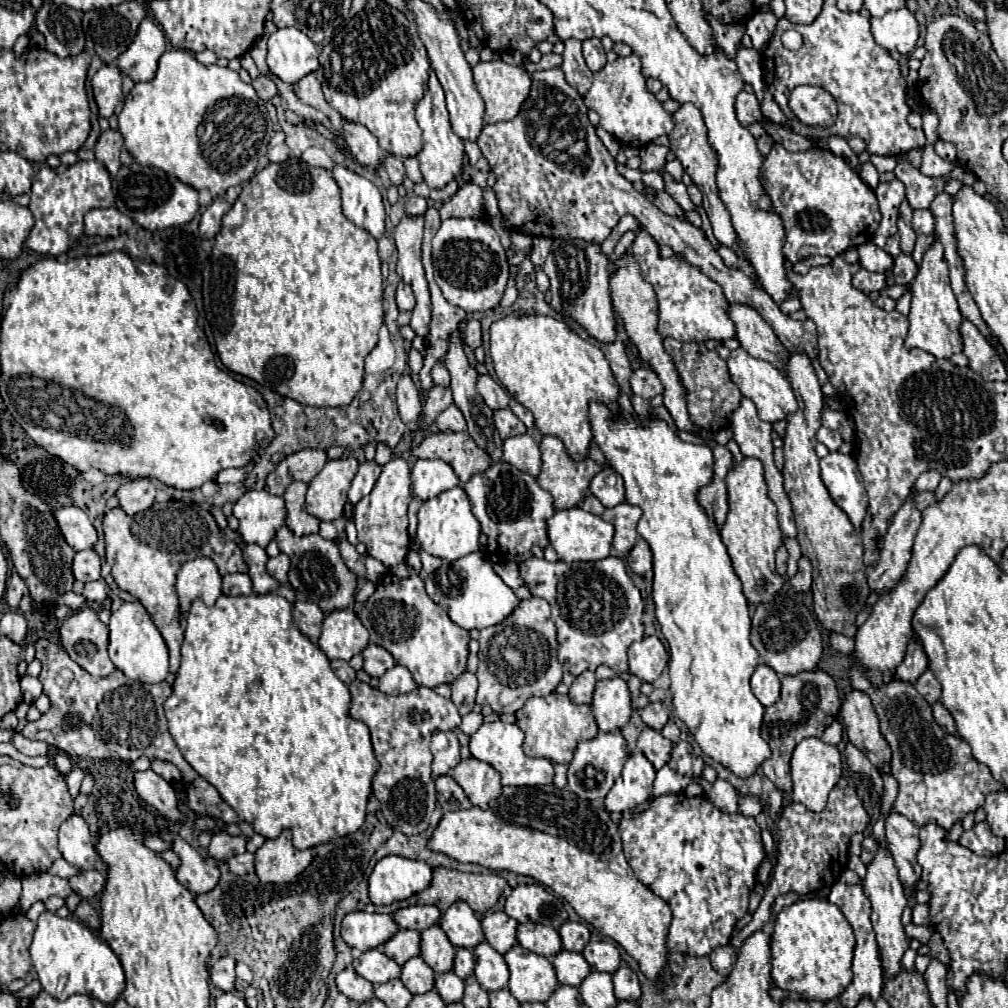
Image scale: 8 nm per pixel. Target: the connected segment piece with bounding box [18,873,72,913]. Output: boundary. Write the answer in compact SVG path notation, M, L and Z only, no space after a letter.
M34 873L22 879L22 895L18 901L18 911L26 913L36 901L46 901L52 895L68 897L72 893L70 883L52 873Z

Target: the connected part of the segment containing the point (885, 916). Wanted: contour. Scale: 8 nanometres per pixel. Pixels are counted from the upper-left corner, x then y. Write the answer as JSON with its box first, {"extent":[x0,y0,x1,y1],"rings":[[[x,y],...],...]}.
{"extent":[862,843,908,977],"rings":[[[878,843],[878,851],[874,855],[874,859],[870,861],[870,865],[866,867],[866,875],[862,879],[862,889],[866,893],[866,897],[872,903],[872,925],[874,925],[874,933],[876,933],[876,941],[880,947],[880,955],[882,955],[882,967],[886,971],[886,977],[894,977],[900,969],[900,961],[904,951],[908,949],[908,939],[904,937],[904,927],[902,927],[902,909],[906,907],[906,893],[904,887],[898,879],[898,869],[894,865],[894,857],[886,845]]]}

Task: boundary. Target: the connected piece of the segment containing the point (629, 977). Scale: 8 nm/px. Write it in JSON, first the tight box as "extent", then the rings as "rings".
{"extent":[612,967,640,1001],"rings":[[[618,967],[612,975],[614,981],[614,995],[624,1001],[638,1001],[640,999],[640,983],[636,973],[630,967]]]}

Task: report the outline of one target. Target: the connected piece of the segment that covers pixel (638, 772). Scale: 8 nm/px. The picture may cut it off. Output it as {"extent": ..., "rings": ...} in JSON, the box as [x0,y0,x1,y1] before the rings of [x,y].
{"extent":[604,751,656,813],"rings":[[[640,751],[632,753],[624,763],[624,771],[618,783],[614,783],[614,787],[608,791],[604,799],[606,811],[624,813],[650,799],[654,775],[656,769],[650,765],[650,761],[644,755]]]}

